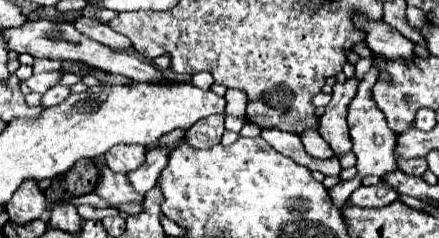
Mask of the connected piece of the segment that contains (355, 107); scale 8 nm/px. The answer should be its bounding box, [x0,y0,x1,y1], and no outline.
[329,67,397,207]

